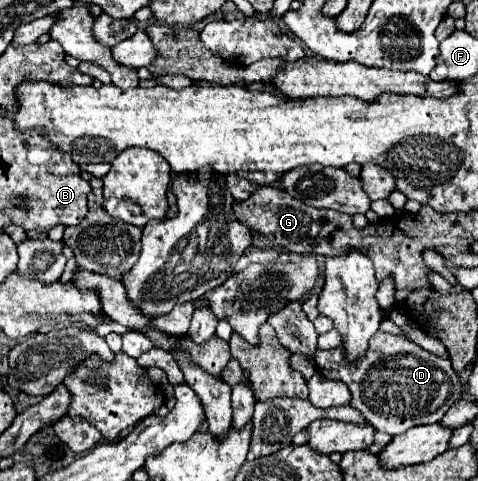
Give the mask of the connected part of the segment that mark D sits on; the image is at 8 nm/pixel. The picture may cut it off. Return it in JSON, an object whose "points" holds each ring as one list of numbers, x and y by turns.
{"points":[[382,331,372,337,368,353,360,361,346,365,340,347,330,351,318,349,316,367,324,377,344,381,352,393,350,405,356,407,374,429,390,435,400,435,416,425,438,423,448,407,462,395,462,381,452,369,450,359,428,353,404,337]]}

